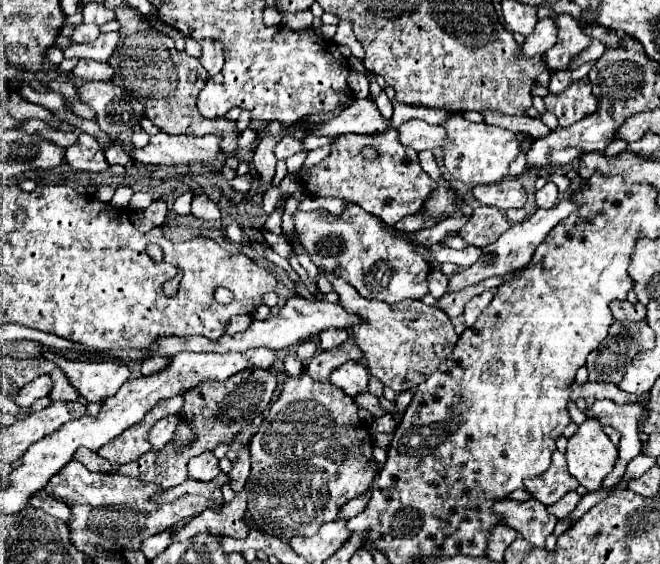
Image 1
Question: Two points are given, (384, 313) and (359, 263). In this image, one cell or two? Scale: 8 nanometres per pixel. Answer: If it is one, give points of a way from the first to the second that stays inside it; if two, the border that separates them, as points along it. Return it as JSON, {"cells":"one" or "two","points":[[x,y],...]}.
{"cells":"two","points":[[335,277],[345,280],[358,291],[361,297],[368,300],[395,304],[408,299]]}

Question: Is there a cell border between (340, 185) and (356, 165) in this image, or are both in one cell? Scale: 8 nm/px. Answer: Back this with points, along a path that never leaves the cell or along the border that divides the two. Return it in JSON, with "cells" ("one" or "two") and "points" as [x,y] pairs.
{"cells":"one","points":[[337,182],[344,167]]}

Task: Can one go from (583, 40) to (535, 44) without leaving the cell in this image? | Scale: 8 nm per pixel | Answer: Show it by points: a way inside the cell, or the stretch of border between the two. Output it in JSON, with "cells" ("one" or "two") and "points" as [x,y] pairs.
{"cells":"two","points":[[544,56],[545,53],[550,48],[552,48],[552,46],[554,46],[554,44],[556,44],[557,42],[557,15]]}

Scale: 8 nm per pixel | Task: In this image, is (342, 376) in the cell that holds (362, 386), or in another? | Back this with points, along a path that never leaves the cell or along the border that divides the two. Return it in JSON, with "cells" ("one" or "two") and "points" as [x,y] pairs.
{"cells":"one","points":[[356,378]]}

